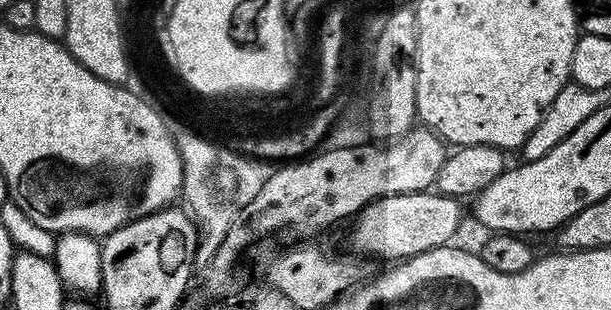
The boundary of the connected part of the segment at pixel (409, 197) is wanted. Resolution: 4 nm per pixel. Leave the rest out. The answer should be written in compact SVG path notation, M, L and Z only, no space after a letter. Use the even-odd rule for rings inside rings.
M434 190L405 193L397 197L381 197L367 203L354 216L350 250L356 256L372 255L375 259L406 261L417 253L448 246L463 223L464 204ZM355 223L355 224L354 224ZM355 251L356 252L355 252Z

